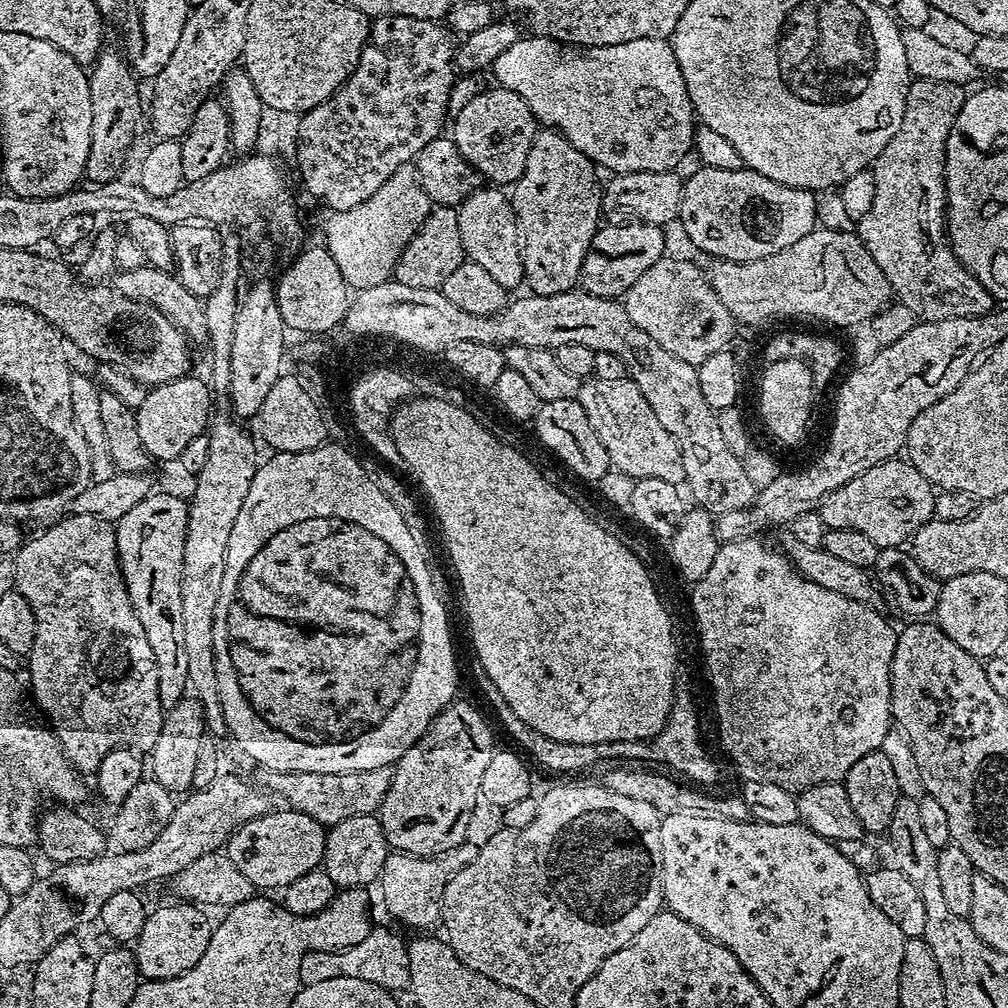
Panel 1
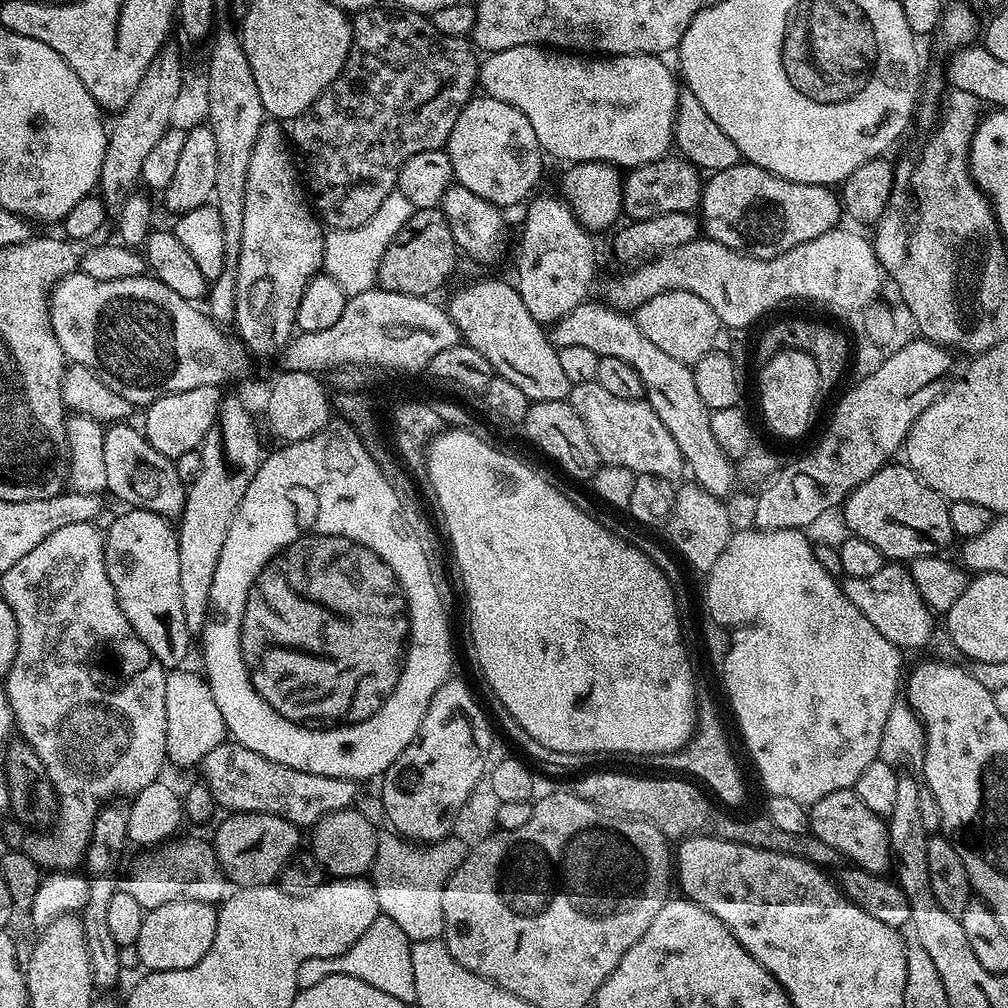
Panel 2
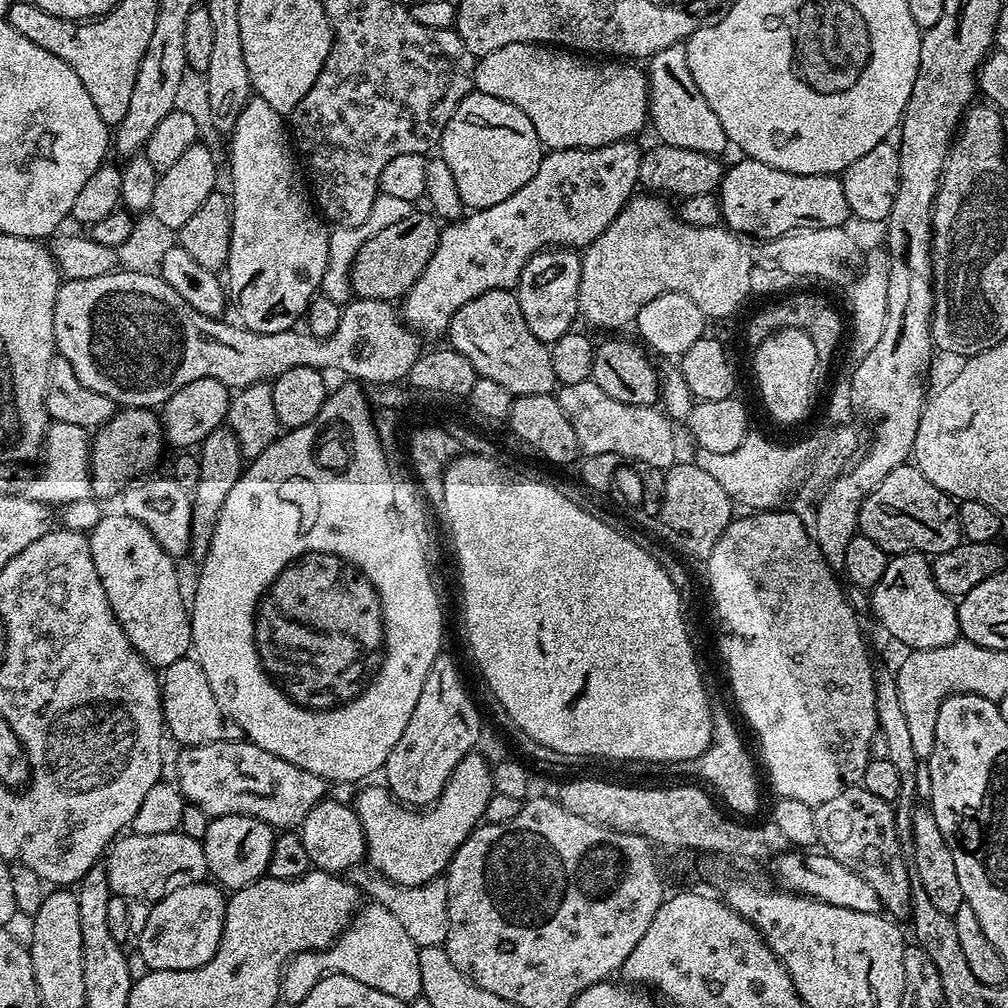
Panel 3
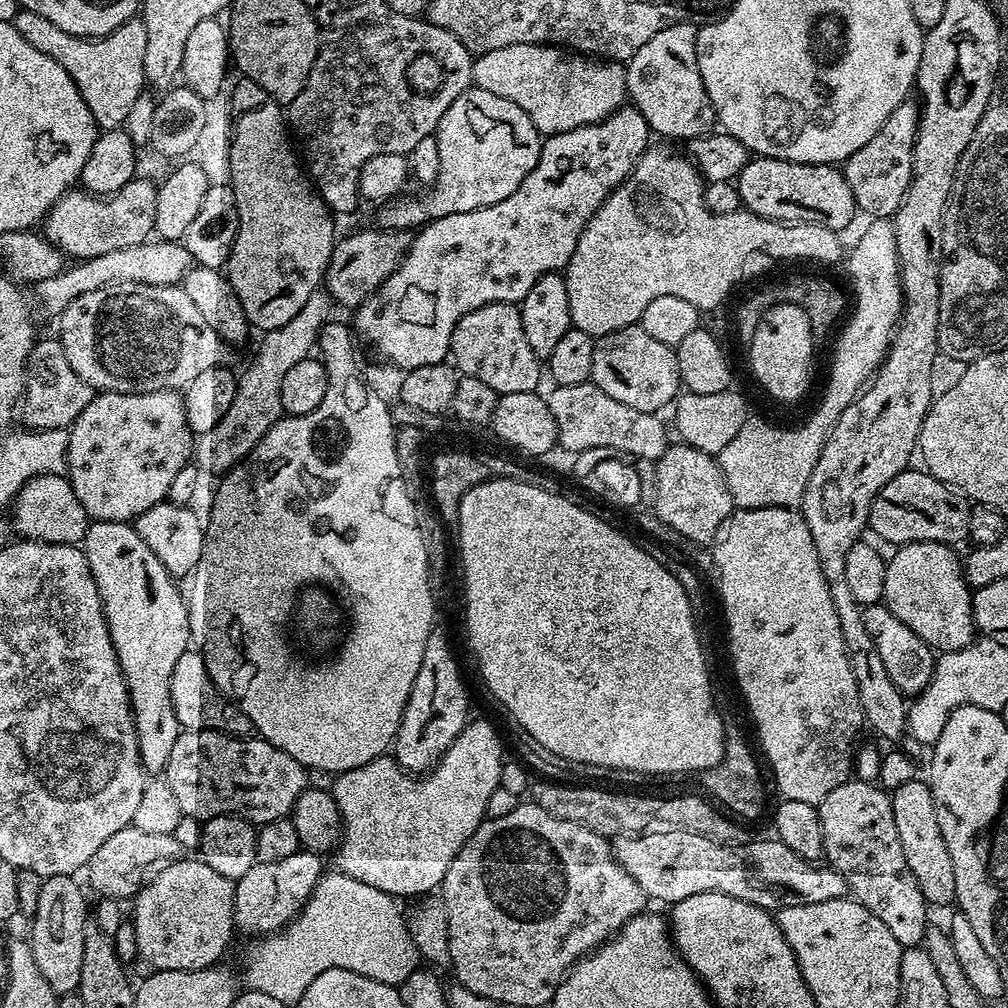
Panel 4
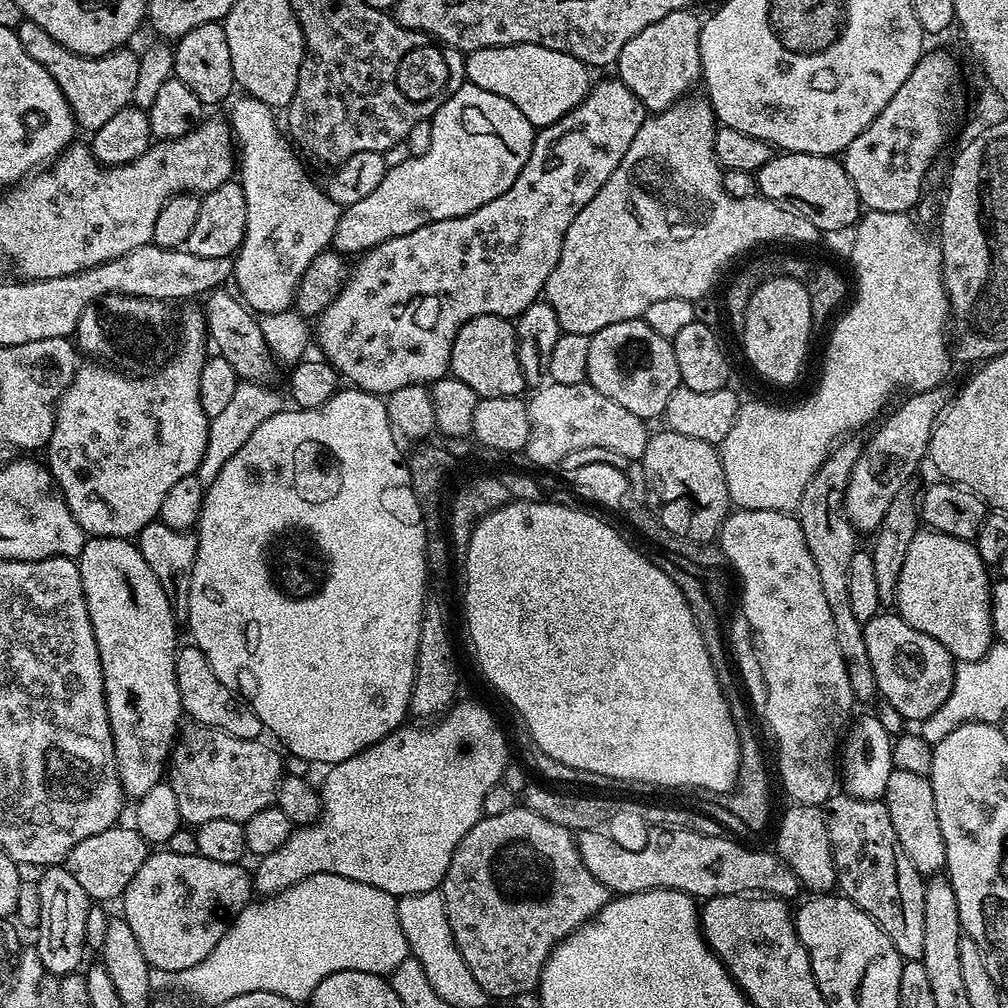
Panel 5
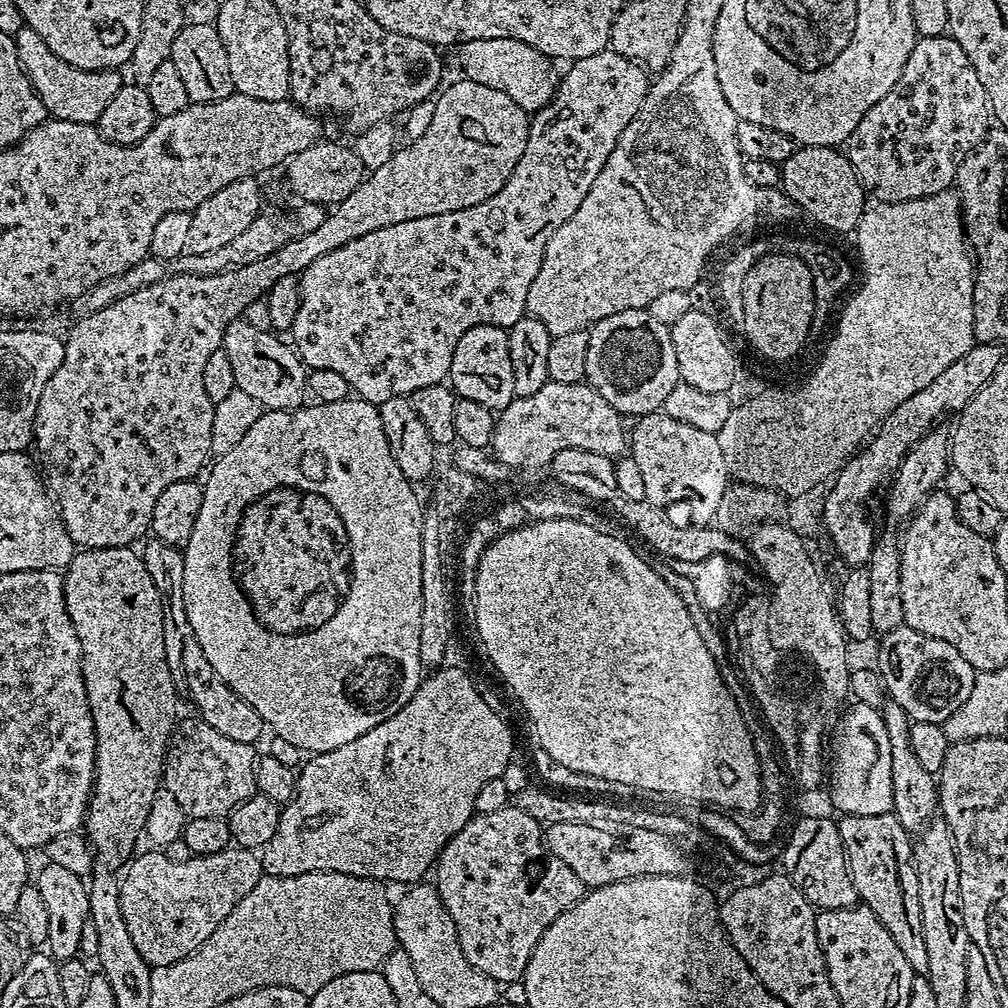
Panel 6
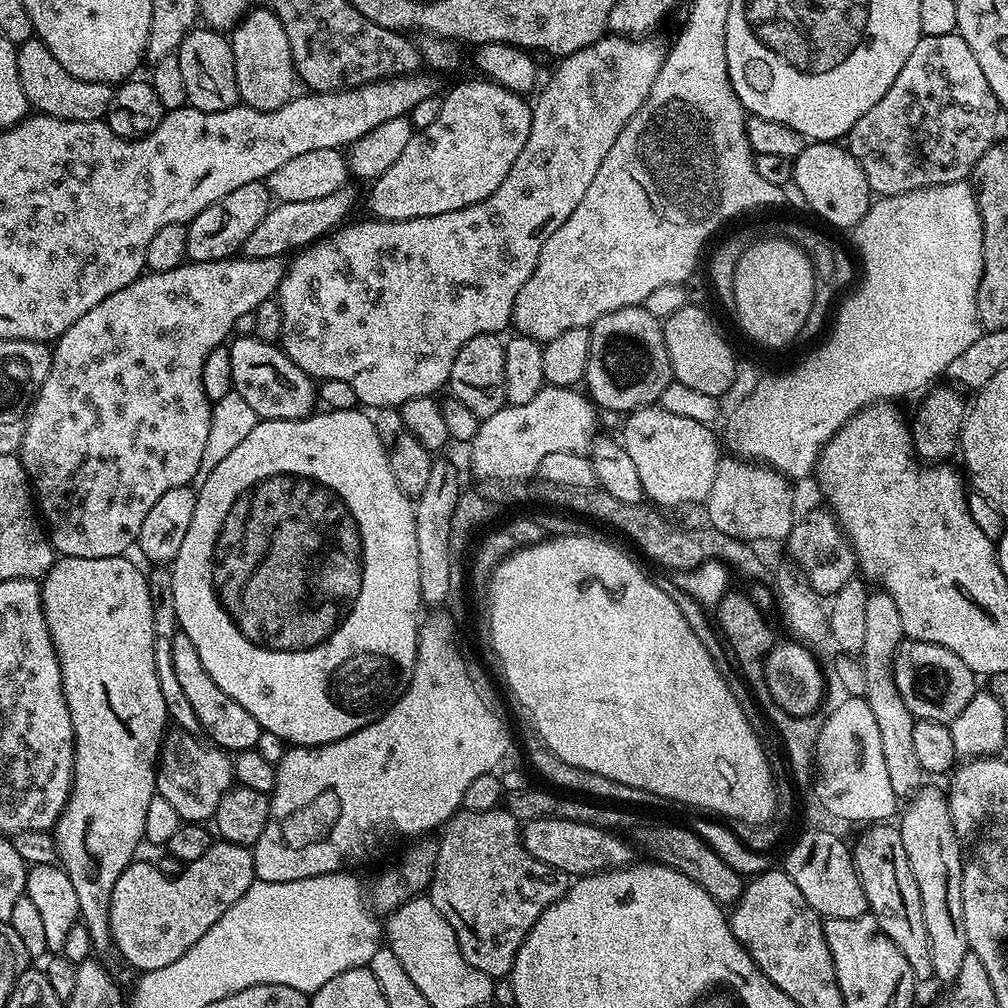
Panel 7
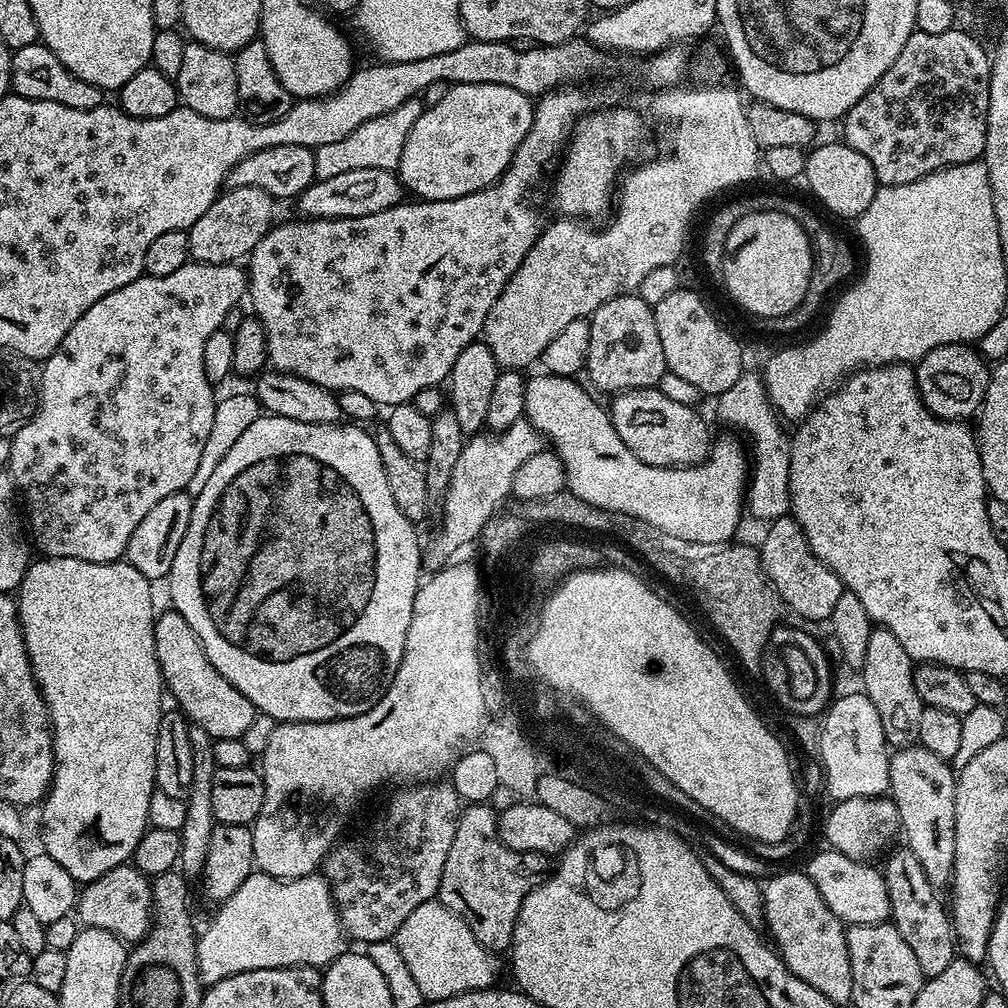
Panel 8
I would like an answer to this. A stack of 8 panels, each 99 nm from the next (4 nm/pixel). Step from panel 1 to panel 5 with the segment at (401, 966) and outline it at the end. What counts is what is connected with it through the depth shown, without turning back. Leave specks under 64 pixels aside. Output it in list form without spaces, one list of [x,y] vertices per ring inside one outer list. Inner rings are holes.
[[[314,874],[292,887],[281,887],[280,892],[276,895],[265,895],[263,898],[256,898],[245,904],[235,916],[231,917],[228,929],[222,934],[218,946],[214,946],[214,950],[210,950],[210,954],[206,958],[202,958],[202,962],[198,962],[198,966],[190,966],[190,970],[178,970],[177,972],[153,971],[152,987],[156,990],[173,988],[176,992],[189,992],[194,999],[201,1000],[204,1004],[219,1006],[222,1002],[230,1002],[230,998],[238,998],[238,994],[250,994],[251,992],[273,992],[290,1001],[292,1001],[292,992],[304,992],[311,997],[312,991],[316,989],[318,982],[322,982],[322,978],[346,970],[369,972],[375,976],[387,977],[398,966],[398,962],[409,959],[410,956],[406,934],[402,934],[402,926],[398,922],[396,901],[397,897],[372,885],[364,885],[362,882],[352,881],[350,878],[339,877],[338,874]]]

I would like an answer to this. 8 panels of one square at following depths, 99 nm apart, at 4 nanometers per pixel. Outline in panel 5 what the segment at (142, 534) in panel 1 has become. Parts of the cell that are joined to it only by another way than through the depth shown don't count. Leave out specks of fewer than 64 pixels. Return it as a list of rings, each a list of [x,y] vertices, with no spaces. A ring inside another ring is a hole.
[[[93,536],[85,539],[78,563],[94,638],[98,642],[100,666],[104,675],[104,698],[120,770],[120,785],[124,788],[125,797],[139,798],[146,794],[146,790],[150,790],[150,786],[161,783],[178,736],[176,723],[182,717],[176,681],[178,620],[172,615],[172,603],[162,590],[158,578],[154,578],[154,570],[146,566],[146,558],[142,558],[139,548],[131,539],[123,536]]]

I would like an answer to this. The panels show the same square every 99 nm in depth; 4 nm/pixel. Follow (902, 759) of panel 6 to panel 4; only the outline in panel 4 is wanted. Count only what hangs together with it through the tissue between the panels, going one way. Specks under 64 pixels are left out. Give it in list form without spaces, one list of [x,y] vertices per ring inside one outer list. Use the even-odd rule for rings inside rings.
[[[917,778],[891,789],[894,826],[898,826],[898,842],[902,842],[902,858],[922,890],[922,898],[933,909],[956,904],[954,886],[954,862],[950,862],[950,850],[946,850],[946,838],[942,838],[942,826],[938,826],[938,810],[934,810],[934,798],[927,783]]]

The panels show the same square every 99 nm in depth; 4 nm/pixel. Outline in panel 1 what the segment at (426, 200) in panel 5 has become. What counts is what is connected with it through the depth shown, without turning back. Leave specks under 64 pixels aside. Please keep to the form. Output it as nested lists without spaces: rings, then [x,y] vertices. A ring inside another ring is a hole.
[[[499,86],[493,89],[493,92],[478,93],[473,100],[461,106],[456,121],[455,116],[451,121],[450,139],[456,144],[464,161],[479,175],[481,172],[488,179],[489,185],[512,186],[522,178],[526,170],[538,125],[522,98]]]

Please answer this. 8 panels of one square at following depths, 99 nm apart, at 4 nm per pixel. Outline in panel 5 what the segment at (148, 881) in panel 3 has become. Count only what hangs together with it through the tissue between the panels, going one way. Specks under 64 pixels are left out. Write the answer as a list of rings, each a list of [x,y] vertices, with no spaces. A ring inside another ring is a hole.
[[[113,826],[102,830],[102,834],[94,834],[90,838],[82,838],[78,846],[70,850],[66,867],[74,878],[78,878],[78,886],[86,890],[89,901],[119,901],[123,897],[126,886],[130,886],[130,878],[138,874],[142,862],[150,855],[150,845],[136,832],[135,827],[120,828]]]

